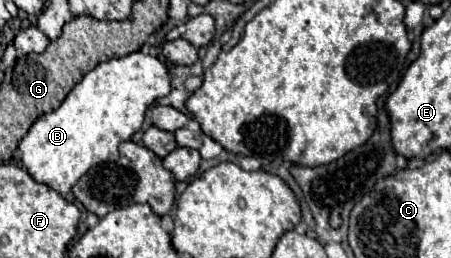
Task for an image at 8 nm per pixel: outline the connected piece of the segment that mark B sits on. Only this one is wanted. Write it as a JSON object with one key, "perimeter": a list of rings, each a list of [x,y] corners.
{"perimeter":[[[136,51],[100,63],[84,75],[56,111],[42,115],[30,127],[28,135],[20,141],[22,163],[34,181],[50,185],[60,195],[70,197],[70,189],[90,167],[116,161],[118,145],[142,127],[146,109],[168,93],[168,65],[154,55]]]}

